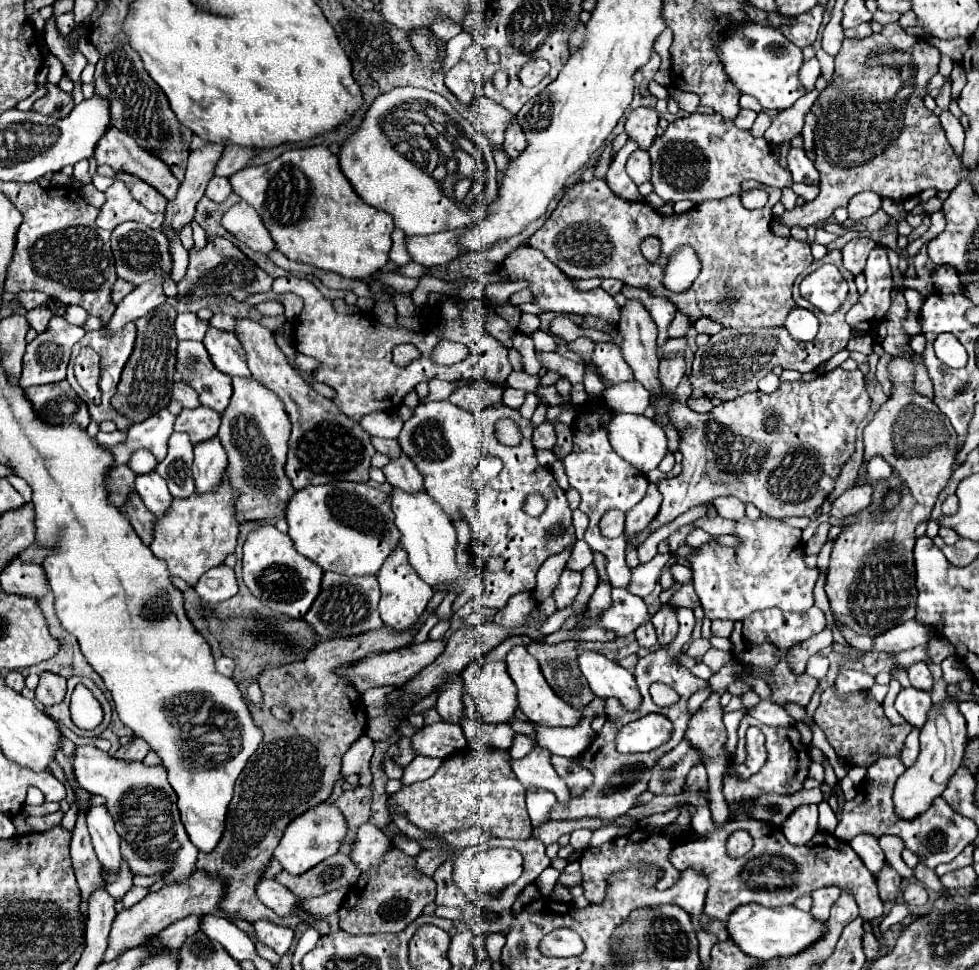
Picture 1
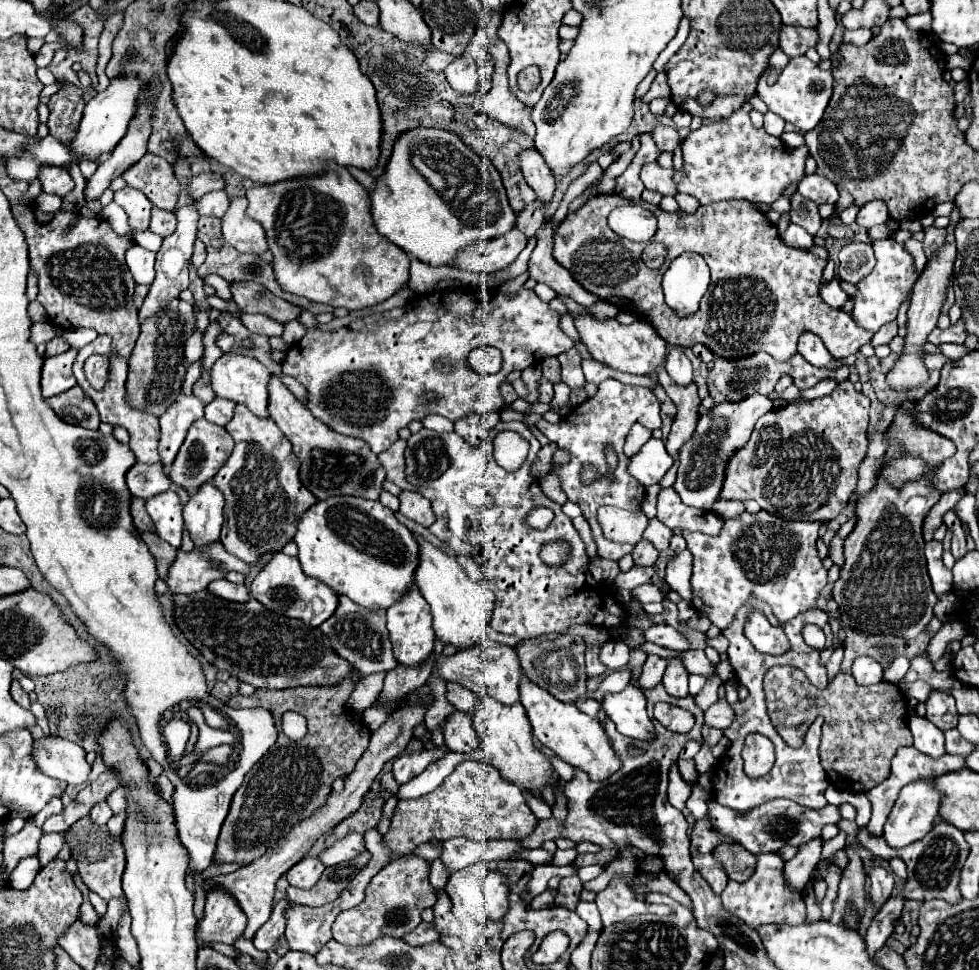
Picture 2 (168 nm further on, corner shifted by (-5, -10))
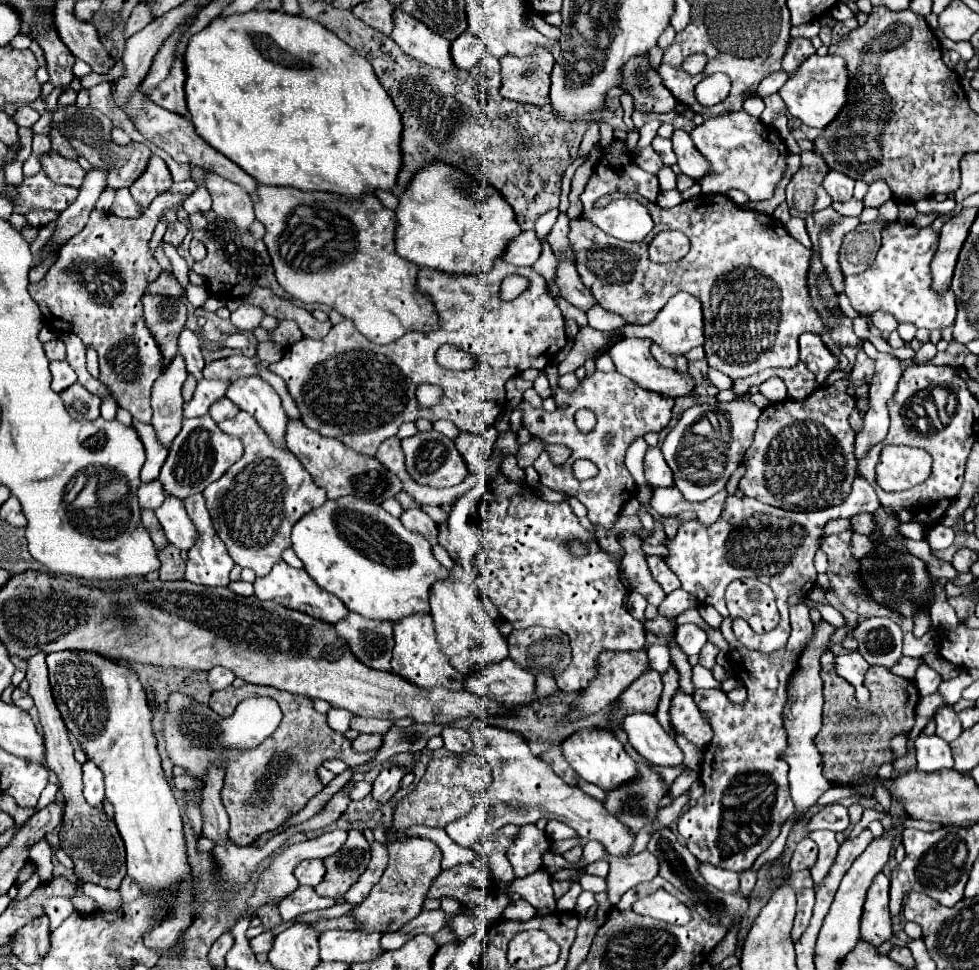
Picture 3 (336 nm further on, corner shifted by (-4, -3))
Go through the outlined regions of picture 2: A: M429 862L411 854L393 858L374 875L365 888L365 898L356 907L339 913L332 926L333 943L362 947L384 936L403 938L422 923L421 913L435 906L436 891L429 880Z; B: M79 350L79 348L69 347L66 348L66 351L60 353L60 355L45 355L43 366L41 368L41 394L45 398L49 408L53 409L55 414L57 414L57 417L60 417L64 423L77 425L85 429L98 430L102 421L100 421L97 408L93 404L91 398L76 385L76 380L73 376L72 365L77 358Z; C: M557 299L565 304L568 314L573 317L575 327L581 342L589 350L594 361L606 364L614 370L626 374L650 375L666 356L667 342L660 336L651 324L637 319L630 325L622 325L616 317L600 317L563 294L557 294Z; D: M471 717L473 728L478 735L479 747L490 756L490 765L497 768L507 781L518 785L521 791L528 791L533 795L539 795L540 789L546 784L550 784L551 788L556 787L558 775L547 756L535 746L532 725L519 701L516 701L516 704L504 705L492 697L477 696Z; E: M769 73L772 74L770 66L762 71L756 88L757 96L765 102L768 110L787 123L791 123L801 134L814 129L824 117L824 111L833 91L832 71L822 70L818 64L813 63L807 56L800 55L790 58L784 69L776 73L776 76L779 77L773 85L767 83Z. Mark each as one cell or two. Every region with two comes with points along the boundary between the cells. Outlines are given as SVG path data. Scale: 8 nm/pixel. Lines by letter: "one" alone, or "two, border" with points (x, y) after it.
A: one
B: two, border (75, 384), (63, 392), (53, 394), (45, 399)
C: one
D: one
E: one

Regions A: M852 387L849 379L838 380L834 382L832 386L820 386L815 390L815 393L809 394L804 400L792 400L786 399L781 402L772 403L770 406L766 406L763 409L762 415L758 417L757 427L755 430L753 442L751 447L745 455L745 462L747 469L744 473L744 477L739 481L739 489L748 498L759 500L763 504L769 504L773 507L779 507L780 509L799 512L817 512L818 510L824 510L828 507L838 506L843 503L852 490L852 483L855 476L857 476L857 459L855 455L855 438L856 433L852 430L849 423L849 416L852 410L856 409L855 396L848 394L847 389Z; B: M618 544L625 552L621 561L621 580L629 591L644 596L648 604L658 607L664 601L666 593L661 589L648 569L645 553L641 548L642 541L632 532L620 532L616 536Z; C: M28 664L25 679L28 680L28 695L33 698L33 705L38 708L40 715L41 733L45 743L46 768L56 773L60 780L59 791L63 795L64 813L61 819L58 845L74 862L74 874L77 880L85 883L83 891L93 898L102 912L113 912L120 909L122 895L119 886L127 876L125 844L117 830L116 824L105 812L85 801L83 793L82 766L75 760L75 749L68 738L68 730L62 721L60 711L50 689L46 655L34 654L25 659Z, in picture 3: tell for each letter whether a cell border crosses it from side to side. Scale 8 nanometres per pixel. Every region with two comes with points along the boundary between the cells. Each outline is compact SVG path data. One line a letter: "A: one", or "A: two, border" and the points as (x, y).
A: one
B: one
C: two, border (85, 883), (96, 883), (101, 887), (118, 890)

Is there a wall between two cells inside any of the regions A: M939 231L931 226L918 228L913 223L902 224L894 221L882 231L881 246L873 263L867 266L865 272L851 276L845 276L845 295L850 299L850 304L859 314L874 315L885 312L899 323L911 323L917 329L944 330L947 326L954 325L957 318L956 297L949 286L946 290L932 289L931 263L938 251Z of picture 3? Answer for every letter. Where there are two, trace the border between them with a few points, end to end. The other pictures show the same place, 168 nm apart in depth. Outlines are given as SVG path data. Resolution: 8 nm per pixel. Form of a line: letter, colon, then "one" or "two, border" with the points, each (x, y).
A: one

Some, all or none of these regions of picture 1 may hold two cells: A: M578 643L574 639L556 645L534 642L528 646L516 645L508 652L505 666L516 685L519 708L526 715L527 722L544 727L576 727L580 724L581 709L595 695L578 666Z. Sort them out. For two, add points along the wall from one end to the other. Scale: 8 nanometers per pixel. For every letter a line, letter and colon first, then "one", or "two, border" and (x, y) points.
A: two, border (527, 646), (526, 649), (536, 660), (541, 675), (547, 684), (561, 698), (580, 710)

